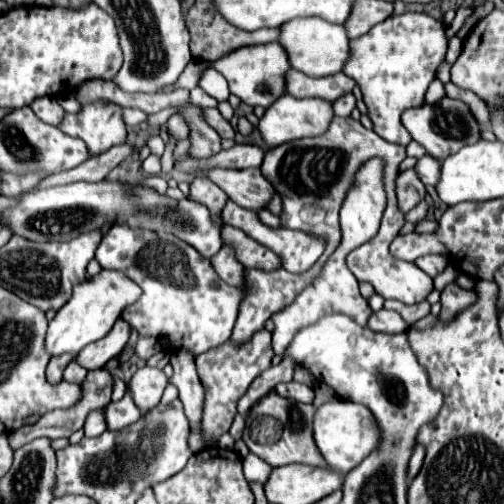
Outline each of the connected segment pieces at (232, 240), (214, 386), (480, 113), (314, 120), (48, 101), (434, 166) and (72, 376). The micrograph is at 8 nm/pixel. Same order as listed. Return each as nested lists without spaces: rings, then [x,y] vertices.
[[[223,226],[221,228],[221,238],[225,246],[231,246],[235,252],[235,258],[247,268],[279,268],[279,258],[267,250],[265,246],[261,246],[259,242],[255,242],[253,238],[249,238],[247,234],[243,234],[243,230],[237,230],[233,226]]]
[[[261,328],[257,330],[249,342],[225,342],[219,348],[211,348],[197,356],[197,372],[201,378],[201,384],[205,388],[205,402],[203,402],[203,416],[199,422],[201,436],[205,440],[205,446],[217,446],[221,434],[229,432],[233,418],[237,414],[237,400],[247,392],[249,384],[271,366],[273,348],[271,348],[271,332]]]
[[[449,82],[449,84],[445,86],[445,90],[447,90],[447,96],[449,96],[449,98],[455,98],[455,100],[465,102],[465,104],[469,106],[469,110],[473,110],[471,114],[473,114],[473,118],[475,118],[481,126],[483,126],[483,124],[489,124],[489,108],[487,108],[487,104],[485,104],[483,100],[479,100],[473,92],[463,90],[463,88],[457,88],[453,82]]]
[[[285,94],[285,98],[279,98],[273,106],[269,106],[265,116],[259,120],[257,130],[261,132],[261,138],[267,144],[267,148],[275,148],[279,144],[285,144],[285,142],[291,142],[297,138],[323,134],[329,128],[331,118],[333,118],[333,108],[329,102],[321,102],[321,98],[299,100],[299,98]]]
[[[43,96],[43,98],[37,98],[29,104],[29,108],[35,112],[35,116],[47,124],[53,124],[57,126],[57,122],[61,122],[61,114],[65,114],[65,110],[57,104],[55,98],[49,98],[49,96]]]
[[[425,154],[423,158],[417,160],[415,172],[417,172],[419,180],[421,180],[425,186],[435,186],[435,184],[437,184],[437,174],[439,174],[439,160],[435,160],[435,158],[431,158],[429,154]]]
[[[71,360],[71,364],[65,368],[65,376],[63,376],[63,380],[73,382],[73,384],[81,384],[81,382],[85,380],[85,376],[87,376],[87,370],[81,368],[81,366],[77,366],[75,360]]]

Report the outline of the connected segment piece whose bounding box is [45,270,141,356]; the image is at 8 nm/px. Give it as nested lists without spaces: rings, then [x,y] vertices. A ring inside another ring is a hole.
[[[101,270],[95,278],[85,280],[81,286],[73,288],[71,300],[57,310],[55,318],[49,322],[49,330],[45,336],[45,350],[49,356],[61,354],[79,354],[87,344],[101,340],[121,316],[121,310],[133,304],[141,296],[141,288],[135,282],[129,282],[125,274],[117,274],[113,270]]]

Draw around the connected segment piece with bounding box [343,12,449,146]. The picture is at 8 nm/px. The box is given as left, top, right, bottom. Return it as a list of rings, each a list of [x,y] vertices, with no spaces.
[[[405,12],[401,16],[389,16],[385,22],[373,26],[369,34],[351,40],[353,58],[345,66],[343,74],[353,78],[361,92],[363,102],[369,108],[373,130],[387,142],[407,146],[411,142],[409,132],[401,126],[401,114],[407,108],[417,108],[425,100],[429,84],[437,78],[437,70],[447,52],[445,24],[423,12]]]

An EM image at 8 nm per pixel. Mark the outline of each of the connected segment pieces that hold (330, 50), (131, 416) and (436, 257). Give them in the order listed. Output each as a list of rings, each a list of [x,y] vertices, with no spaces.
[[[295,18],[291,22],[285,22],[285,28],[281,28],[281,42],[285,50],[289,50],[289,62],[293,62],[293,68],[309,74],[309,76],[331,76],[343,70],[347,60],[351,58],[351,46],[345,26],[331,24],[323,18]]]
[[[129,390],[123,400],[109,402],[105,408],[101,408],[101,412],[107,420],[107,430],[123,430],[141,418],[141,412],[137,410],[133,398],[129,398]]]
[[[427,254],[427,256],[417,258],[415,264],[417,264],[425,274],[429,274],[431,278],[435,278],[439,272],[445,270],[445,266],[447,266],[447,258],[443,258],[441,254]]]

